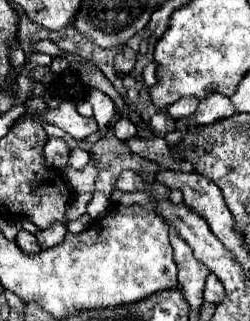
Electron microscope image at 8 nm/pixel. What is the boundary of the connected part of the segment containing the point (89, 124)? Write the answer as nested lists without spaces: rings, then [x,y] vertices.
[[[64,100],[58,108],[46,108],[40,118],[44,118],[46,122],[62,128],[64,132],[68,132],[72,138],[76,140],[84,140],[86,136],[98,132],[98,124],[94,117],[83,117],[77,113],[76,106],[70,100]]]

